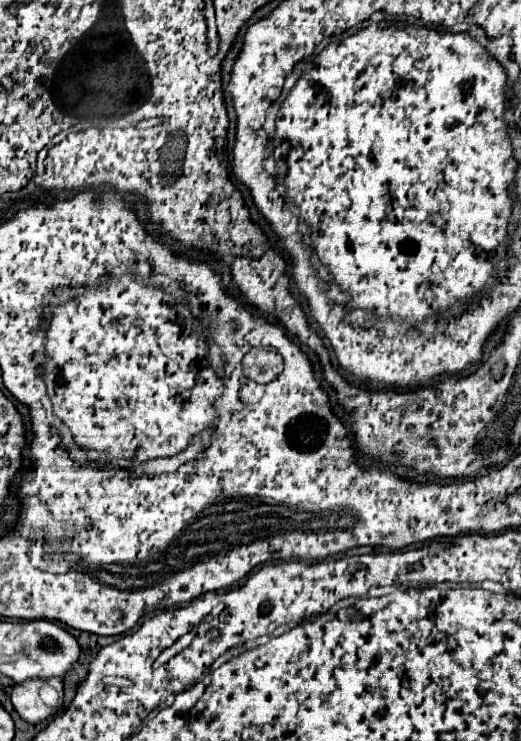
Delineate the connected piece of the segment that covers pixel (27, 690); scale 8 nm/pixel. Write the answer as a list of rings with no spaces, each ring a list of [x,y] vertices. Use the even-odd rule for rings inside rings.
[[[30,681],[22,685],[14,685],[12,689],[12,705],[16,713],[30,725],[46,721],[56,715],[56,709],[46,707],[38,695],[44,681]]]

